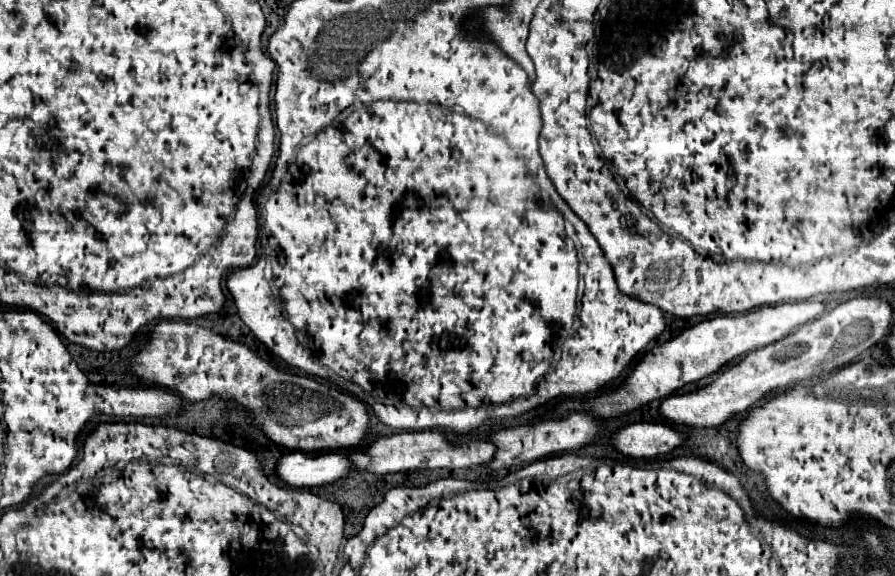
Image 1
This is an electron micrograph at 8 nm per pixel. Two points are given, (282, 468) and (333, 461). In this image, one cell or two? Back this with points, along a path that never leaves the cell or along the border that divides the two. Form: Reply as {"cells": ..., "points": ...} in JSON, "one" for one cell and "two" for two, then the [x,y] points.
{"cells":"one","points":[[332,462]]}

